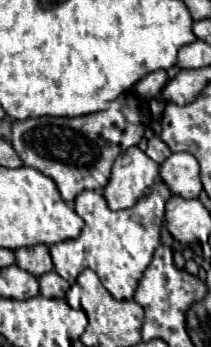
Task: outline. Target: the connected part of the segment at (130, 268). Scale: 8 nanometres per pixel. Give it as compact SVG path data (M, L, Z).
M157 179L151 187L151 194L141 197L133 207L123 211L111 211L107 201L97 191L81 191L75 197L75 211L85 221L85 227L77 239L51 245L51 257L55 271L73 283L83 269L91 269L99 275L103 287L115 299L133 299L133 293L147 269L155 247L160 245L160 233L165 215L165 203L171 197L167 185Z

